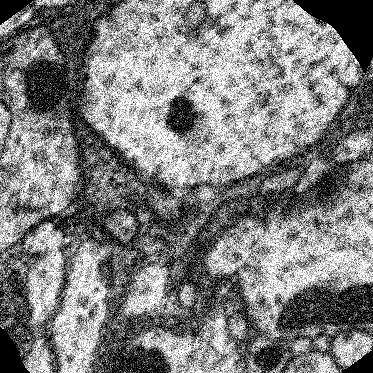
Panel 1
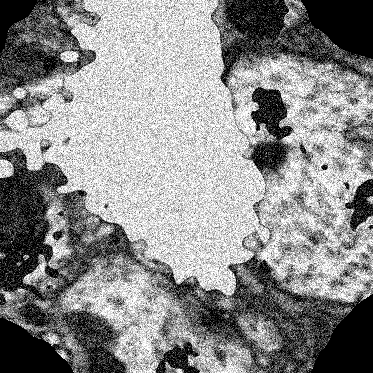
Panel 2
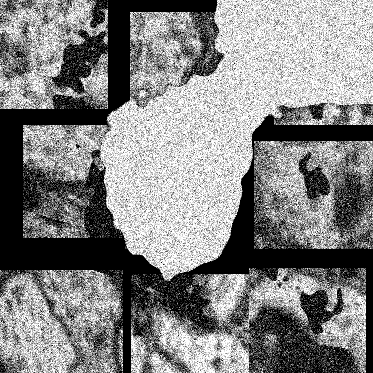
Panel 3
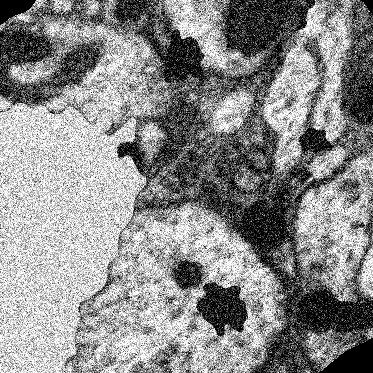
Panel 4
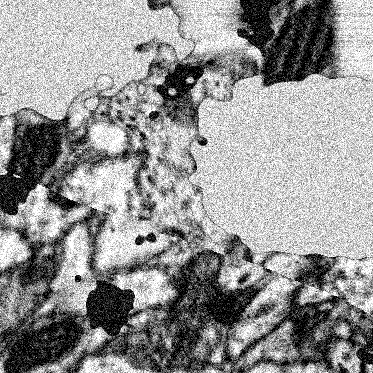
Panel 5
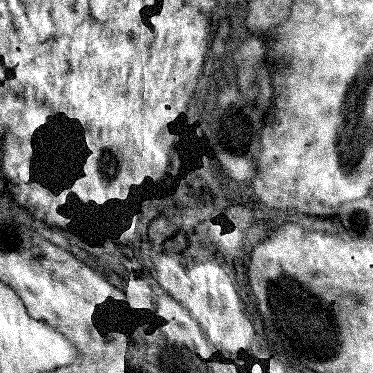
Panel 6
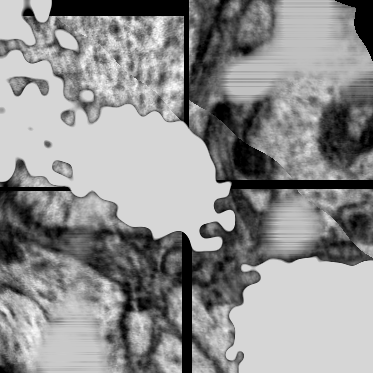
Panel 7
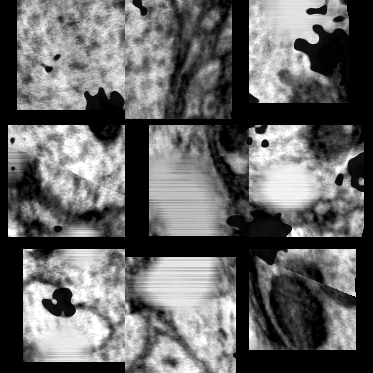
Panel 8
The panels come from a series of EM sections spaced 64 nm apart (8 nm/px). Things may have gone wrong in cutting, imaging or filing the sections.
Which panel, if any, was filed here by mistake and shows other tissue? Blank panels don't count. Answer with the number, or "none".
5

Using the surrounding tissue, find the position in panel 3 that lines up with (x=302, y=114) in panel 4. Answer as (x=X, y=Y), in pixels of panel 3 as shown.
(x=195, y=371)

